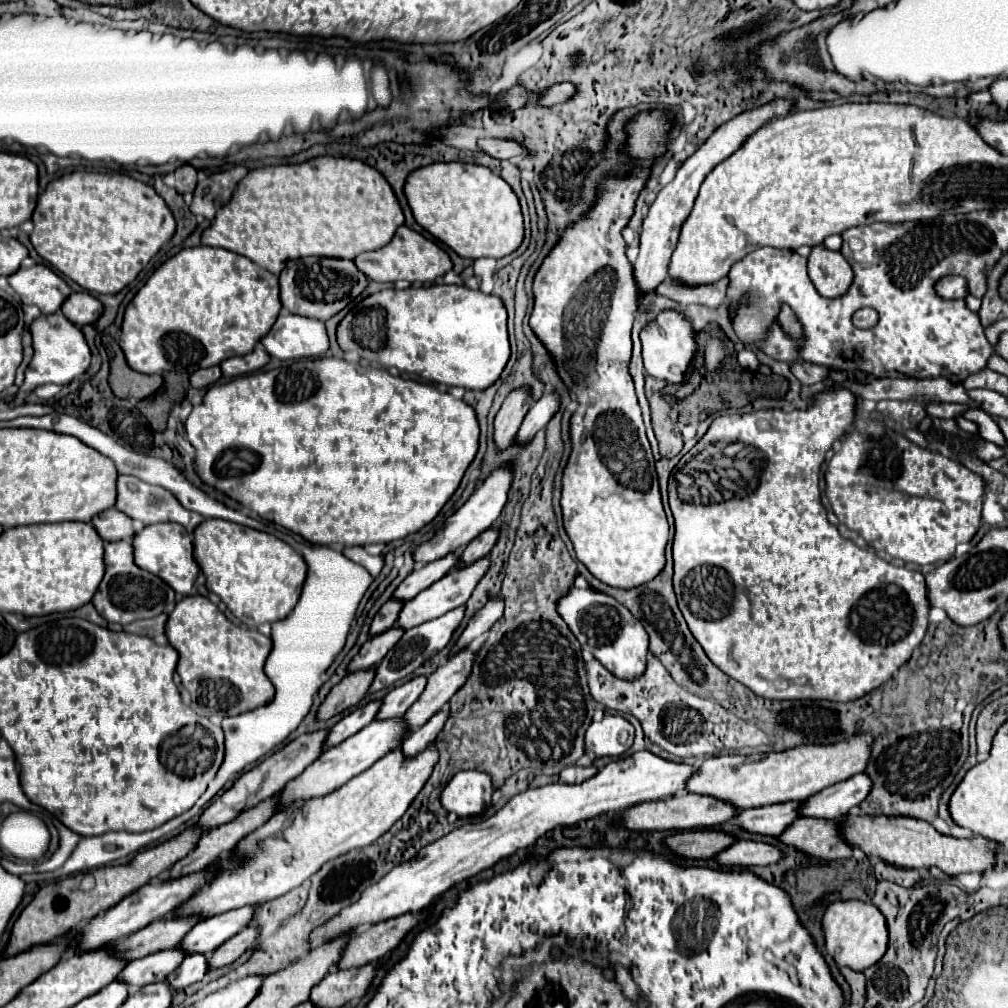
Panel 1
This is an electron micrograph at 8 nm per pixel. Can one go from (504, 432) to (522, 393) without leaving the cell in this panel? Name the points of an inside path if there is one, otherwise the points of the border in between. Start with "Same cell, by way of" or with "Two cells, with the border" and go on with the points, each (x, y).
Same cell, by way of (514, 415)

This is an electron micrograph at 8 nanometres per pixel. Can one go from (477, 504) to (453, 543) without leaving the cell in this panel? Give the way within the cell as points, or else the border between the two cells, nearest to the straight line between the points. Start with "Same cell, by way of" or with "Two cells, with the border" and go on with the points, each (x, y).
Same cell, by way of (464, 521)

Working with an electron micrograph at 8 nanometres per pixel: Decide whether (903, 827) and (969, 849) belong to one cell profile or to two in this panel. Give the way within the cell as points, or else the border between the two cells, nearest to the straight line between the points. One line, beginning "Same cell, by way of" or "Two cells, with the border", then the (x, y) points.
Same cell, by way of (906, 833), (924, 845)

